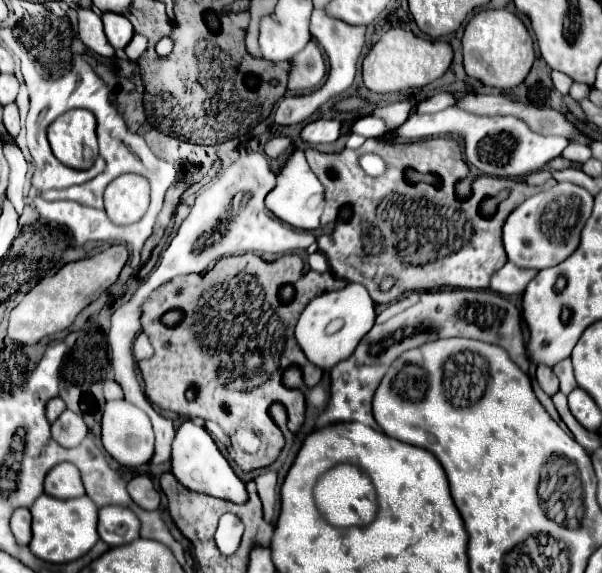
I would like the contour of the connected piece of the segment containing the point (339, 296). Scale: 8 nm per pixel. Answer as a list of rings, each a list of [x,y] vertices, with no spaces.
[[[350,283],[340,291],[328,291],[312,299],[302,311],[296,325],[296,341],[304,355],[322,371],[330,371],[334,365],[354,353],[362,337],[374,327],[374,301],[368,289],[358,283]]]

